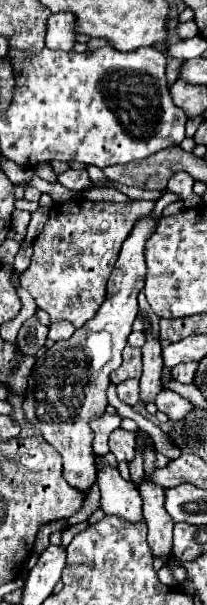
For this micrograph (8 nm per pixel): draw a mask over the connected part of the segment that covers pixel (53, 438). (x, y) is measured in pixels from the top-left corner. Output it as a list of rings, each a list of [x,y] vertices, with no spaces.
[[[149,216],[139,218],[121,248],[107,284],[103,306],[95,318],[75,330],[69,340],[55,342],[41,358],[37,358],[23,400],[27,420],[39,428],[43,438],[61,454],[63,478],[85,496],[95,482],[95,452],[91,446],[93,432],[89,422],[95,416],[101,416],[107,408],[109,374],[121,366],[121,352],[131,334],[131,324],[137,318],[137,294],[145,284],[145,240],[155,230],[155,224],[157,222]]]

